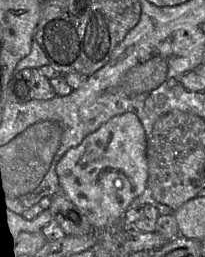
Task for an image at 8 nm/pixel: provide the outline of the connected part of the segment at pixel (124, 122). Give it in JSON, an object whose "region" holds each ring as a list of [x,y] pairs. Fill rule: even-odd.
{"region":[[[125,112],[112,117],[78,146],[70,148],[58,162],[56,172],[61,193],[85,215],[93,229],[119,227],[132,201],[147,188],[146,134],[138,116]]]}

